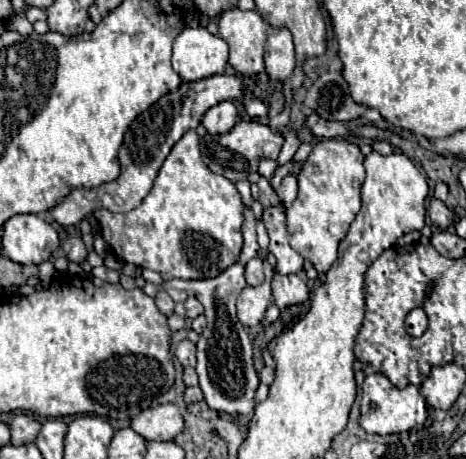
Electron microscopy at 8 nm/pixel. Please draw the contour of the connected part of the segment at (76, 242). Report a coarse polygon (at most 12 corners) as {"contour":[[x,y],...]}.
{"contour":[[77,236],[67,238],[63,244],[69,262],[87,258],[85,244]]}

